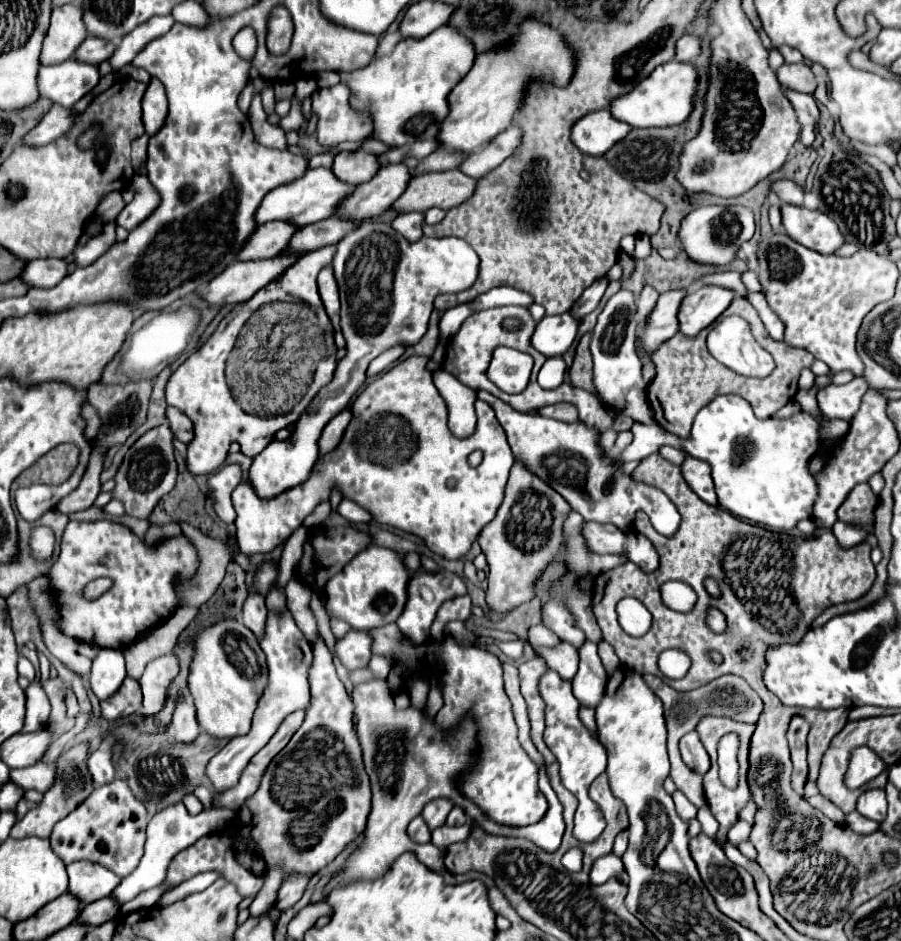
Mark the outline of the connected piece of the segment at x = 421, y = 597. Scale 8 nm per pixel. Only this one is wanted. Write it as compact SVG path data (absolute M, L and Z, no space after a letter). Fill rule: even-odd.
M440 569L438 573L426 573L426 571L414 573L408 589L410 589L410 599L406 603L404 613L396 621L396 625L398 625L400 633L412 641L412 645L422 645L430 639L430 625L436 619L436 611L440 609L440 605L446 599L454 599L454 597L468 593L466 583L456 573L450 573L450 571L444 571L444 569Z

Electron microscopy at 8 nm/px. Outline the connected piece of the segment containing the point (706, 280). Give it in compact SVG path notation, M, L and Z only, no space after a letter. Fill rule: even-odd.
M720 271L720 273L714 273L714 275L706 275L702 277L702 283L704 285L718 285L718 287L730 287L736 295L746 295L746 287L740 279L740 273L736 271Z

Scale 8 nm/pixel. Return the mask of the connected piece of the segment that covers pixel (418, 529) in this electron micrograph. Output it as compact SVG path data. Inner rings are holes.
M412 355L400 363L396 363L392 369L384 371L378 379L374 379L352 403L352 421L340 441L340 445L316 461L312 475L306 483L284 491L280 497L262 501L254 497L256 493L248 483L242 483L232 493L232 503L236 509L236 541L242 553L254 555L254 553L270 553L274 547L284 543L300 525L302 521L314 511L314 507L330 497L330 487L338 485L344 493L344 497L356 501L360 507L368 509L374 515L374 521L388 523L392 527L398 527L402 531L414 533L420 539L426 541L428 549L444 559L460 559L464 557L484 525L488 525L502 499L504 499L504 487L508 481L510 467L514 463L510 445L506 441L506 433L500 429L500 423L492 411L492 407L484 401L476 401L478 411L478 423L476 431L470 437L458 439L450 433L446 421L448 421L448 409L444 399L440 397L432 373L426 369L428 357ZM476 449L484 451L484 461L478 467L470 467L468 455Z

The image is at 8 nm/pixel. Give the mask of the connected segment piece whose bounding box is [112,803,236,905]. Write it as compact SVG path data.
M176 803L172 807L166 807L164 811L156 813L150 823L148 823L148 829L146 829L146 847L144 847L144 857L140 861L140 865L128 875L122 879L122 883L114 889L114 897L118 899L120 905L124 905L126 901L134 899L138 893L146 891L146 889L152 889L156 885L160 885L164 879L166 879L166 869L170 865L170 861L174 859L174 855L178 855L182 849L194 845L200 837L206 837L206 835L212 835L216 831L224 831L236 817L236 811L232 809L222 809L222 807L212 807L212 809L206 809L202 813L198 813L196 817L190 815L184 807L184 803Z

